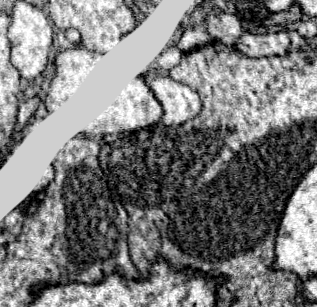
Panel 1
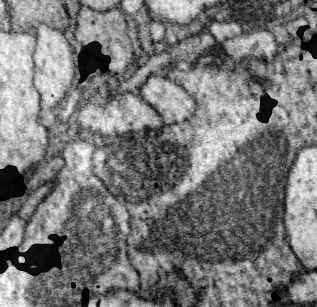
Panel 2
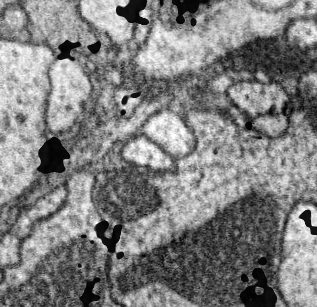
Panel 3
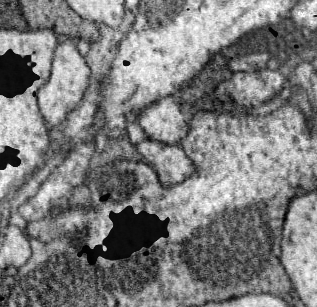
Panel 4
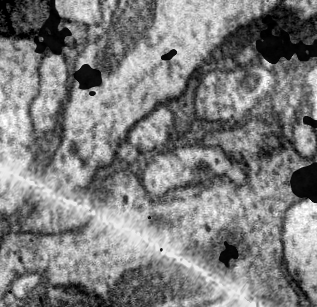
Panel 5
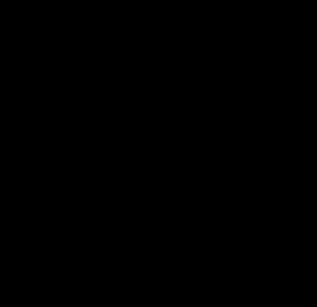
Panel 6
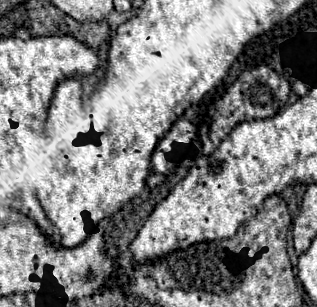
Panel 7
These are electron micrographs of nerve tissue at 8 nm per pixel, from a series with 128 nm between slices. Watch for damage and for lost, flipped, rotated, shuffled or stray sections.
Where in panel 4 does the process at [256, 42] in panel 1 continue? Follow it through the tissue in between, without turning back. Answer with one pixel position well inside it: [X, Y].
[247, 89]

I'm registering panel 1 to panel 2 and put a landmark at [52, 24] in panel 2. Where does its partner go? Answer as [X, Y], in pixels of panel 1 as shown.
[36, 4]

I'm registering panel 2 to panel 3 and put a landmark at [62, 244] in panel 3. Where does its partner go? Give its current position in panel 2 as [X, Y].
[70, 225]

